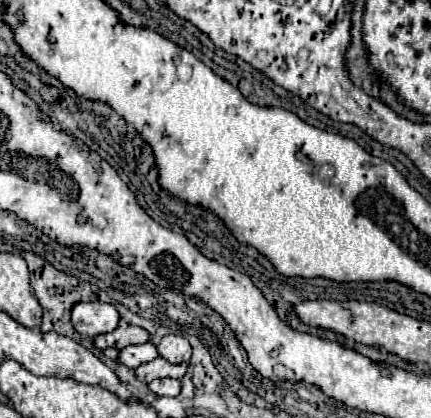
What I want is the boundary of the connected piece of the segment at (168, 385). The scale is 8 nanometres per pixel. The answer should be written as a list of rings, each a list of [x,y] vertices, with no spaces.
[[[156,379],[148,387],[152,393],[166,395],[166,397],[176,397],[180,393],[180,381],[178,379]]]

